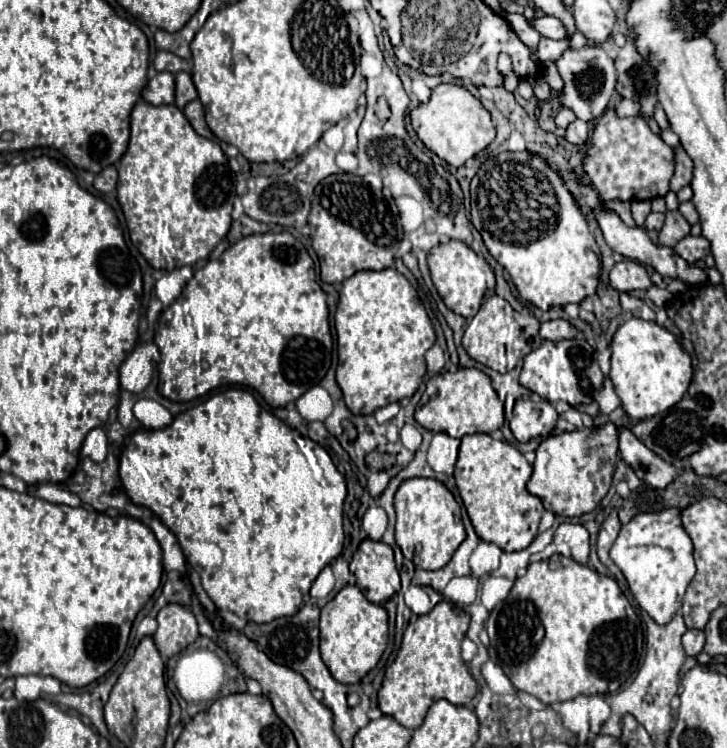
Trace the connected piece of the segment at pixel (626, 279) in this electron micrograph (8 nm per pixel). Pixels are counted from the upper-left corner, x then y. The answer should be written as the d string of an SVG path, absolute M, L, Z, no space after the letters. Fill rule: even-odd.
M621 261L615 263L615 267L609 273L609 285L617 289L619 293L627 293L633 289L649 289L653 283L649 279L649 273L635 261Z

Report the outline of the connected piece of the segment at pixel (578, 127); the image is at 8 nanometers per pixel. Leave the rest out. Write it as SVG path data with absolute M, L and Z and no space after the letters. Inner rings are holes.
M577 119L577 121L573 121L567 127L567 141L569 143L573 143L573 145L585 145L587 137L589 137L589 127L587 127L585 121Z

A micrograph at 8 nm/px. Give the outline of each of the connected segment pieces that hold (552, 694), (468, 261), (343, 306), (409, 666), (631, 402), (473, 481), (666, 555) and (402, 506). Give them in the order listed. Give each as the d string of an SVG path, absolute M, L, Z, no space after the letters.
M563 555L531 563L525 575L515 579L507 599L491 611L485 629L491 639L491 651L497 653L495 663L519 691L541 699L545 705L563 703L577 695L617 691L637 671L645 649L641 621L615 579Z
M447 241L437 247L433 247L427 255L427 264L431 271L433 285L437 287L437 293L441 295L443 303L457 315L463 315L465 319L473 317L481 303L483 297L489 297L495 293L495 274L489 267L489 263L477 255L469 245L463 241Z
M389 267L381 271L357 271L353 277L345 279L335 311L335 329L339 353L337 383L343 391L347 407L355 415L373 415L377 409L405 397L409 399L417 391L427 371L425 351L433 347L435 331L417 291L397 269Z
M439 601L429 613L411 621L395 661L385 671L379 689L379 709L397 719L403 727L417 729L431 703L437 699L447 699L453 705L469 705L479 687L471 677L467 663L461 659L461 641L467 629L469 615L449 601Z
M631 317L617 329L611 341L609 377L627 417L641 421L655 417L657 413L663 413L681 401L691 383L693 365L689 353L683 351L673 333L653 321Z
M465 435L459 445L455 463L455 483L467 515L483 541L495 543L503 551L521 551L537 535L541 513L545 511L539 497L533 497L525 485L531 477L531 465L507 441L495 441L491 435Z
M679 511L635 515L623 531L619 531L611 547L611 559L623 571L637 605L657 625L667 625L679 611L685 589L695 575L693 545L681 527Z
M415 477L407 479L395 493L395 541L401 547L405 559L413 561L421 569L441 569L453 557L453 551L465 539L461 523L461 509L451 491L437 479Z

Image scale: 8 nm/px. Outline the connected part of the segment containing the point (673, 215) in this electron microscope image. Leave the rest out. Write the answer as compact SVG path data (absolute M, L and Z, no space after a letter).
M667 211L665 213L665 225L659 231L659 243L665 247L675 247L683 237L689 235L691 225L685 221L685 217L679 211Z

